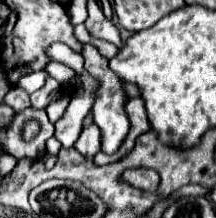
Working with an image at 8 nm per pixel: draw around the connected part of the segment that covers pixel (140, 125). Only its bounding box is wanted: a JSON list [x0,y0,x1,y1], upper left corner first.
[96,98,150,166]

